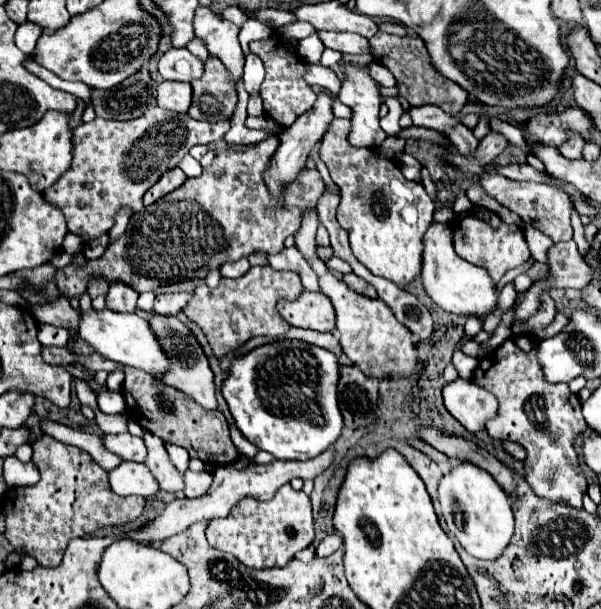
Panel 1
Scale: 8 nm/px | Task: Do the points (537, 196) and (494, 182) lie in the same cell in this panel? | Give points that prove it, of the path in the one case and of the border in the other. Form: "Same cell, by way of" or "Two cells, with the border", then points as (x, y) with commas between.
Same cell, by way of (516, 193)

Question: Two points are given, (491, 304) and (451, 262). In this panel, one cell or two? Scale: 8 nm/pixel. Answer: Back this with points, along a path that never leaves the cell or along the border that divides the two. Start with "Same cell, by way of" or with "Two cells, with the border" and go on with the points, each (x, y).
Same cell, by way of (465, 289)

